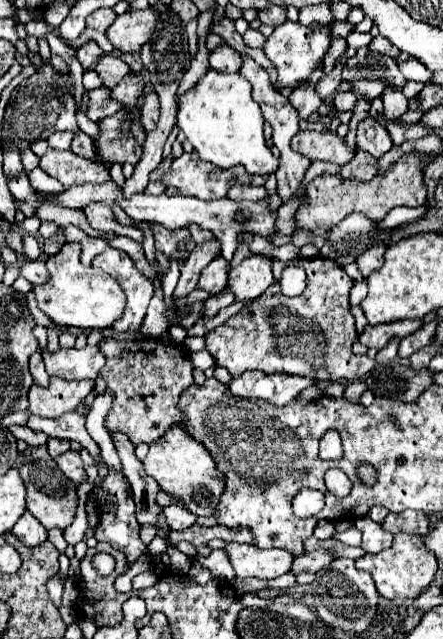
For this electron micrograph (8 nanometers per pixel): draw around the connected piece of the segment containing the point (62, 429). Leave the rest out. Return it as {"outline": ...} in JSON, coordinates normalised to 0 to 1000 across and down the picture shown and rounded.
{"outline":[[[147,646],[129,656],[93,656],[93,653],[79,653],[70,649],[65,653],[65,662],[61,662],[74,674],[97,674],[106,678],[111,684],[133,684],[133,687],[156,687],[156,690],[178,690],[187,703],[201,706],[201,712],[214,718],[219,725],[219,734],[223,734],[223,743],[214,750],[214,762],[223,762],[233,756],[233,750],[242,746],[242,728],[233,725],[228,718],[228,703],[223,696],[205,687],[205,681],[196,678],[192,671],[192,653],[178,649],[178,646]]]}

